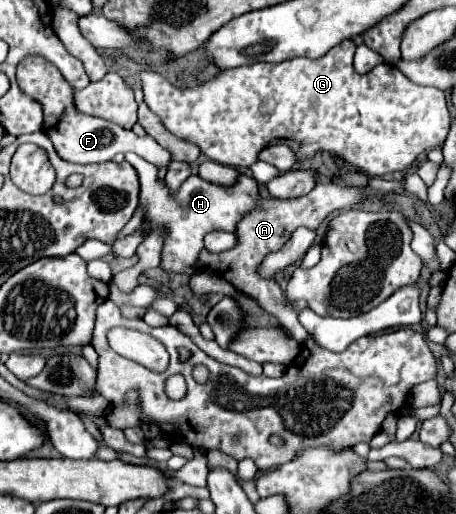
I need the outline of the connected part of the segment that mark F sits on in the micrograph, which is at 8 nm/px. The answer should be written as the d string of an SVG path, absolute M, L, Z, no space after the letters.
M26 57L20 63L16 75L18 75L20 89L42 105L44 133L48 133L50 141L54 143L58 155L64 161L68 161L68 163L106 163L106 161L112 161L116 153L132 151L140 157L144 157L146 161L154 163L156 167L170 163L170 153L164 147L160 147L152 137L148 137L148 135L138 137L134 131L114 125L110 121L90 117L90 115L80 115L72 103L72 89L68 87L64 77L56 71L56 67L52 67L50 63L44 63L38 57Z

